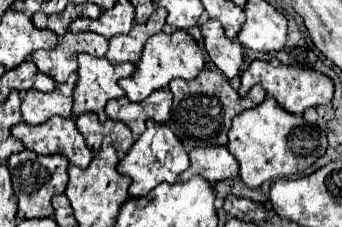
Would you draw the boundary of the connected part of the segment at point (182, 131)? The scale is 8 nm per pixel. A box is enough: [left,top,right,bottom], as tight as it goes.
[167,70,241,150]

